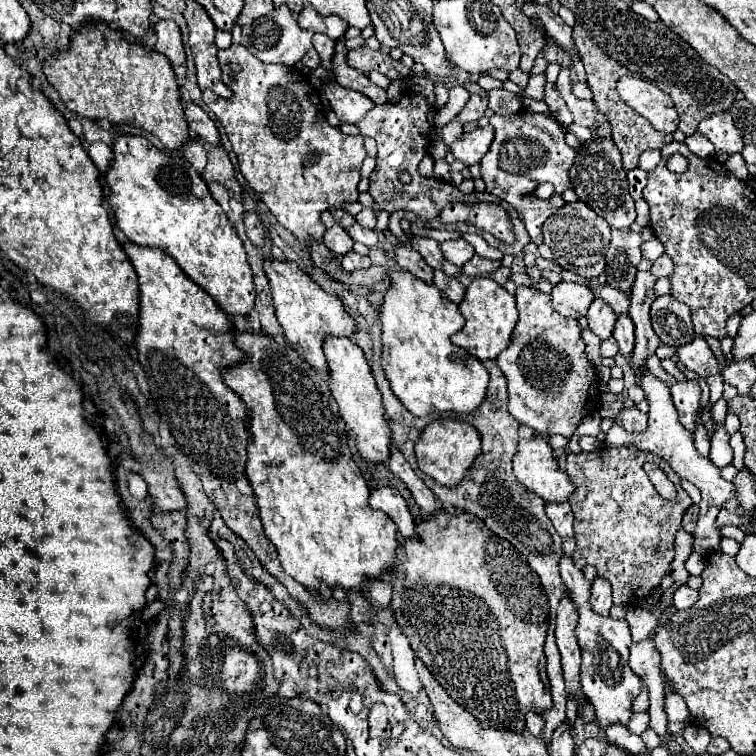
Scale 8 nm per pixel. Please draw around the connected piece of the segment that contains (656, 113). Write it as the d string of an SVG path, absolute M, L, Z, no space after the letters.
M622 77L618 81L618 95L644 119L652 123L654 129L664 133L674 133L678 127L678 113L672 99L648 81L636 77Z

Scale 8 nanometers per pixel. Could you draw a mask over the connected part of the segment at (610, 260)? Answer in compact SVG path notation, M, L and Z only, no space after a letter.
M612 229L612 241L606 253L606 277L608 285L630 293L636 277L636 265L640 263L642 237L630 229Z

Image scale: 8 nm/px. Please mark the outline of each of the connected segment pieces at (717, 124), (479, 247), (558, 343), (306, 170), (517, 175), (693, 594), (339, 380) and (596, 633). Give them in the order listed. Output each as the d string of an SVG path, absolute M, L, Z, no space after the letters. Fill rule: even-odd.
M724 111L724 113L716 113L708 119L704 119L700 123L700 133L706 135L712 145L716 147L716 151L724 151L724 153L740 153L744 143L742 137L738 133L738 129L732 123L732 117Z
M464 233L462 235L468 243L472 243L472 247L476 249L476 253L478 255L484 255L484 257L492 257L492 259L502 259L502 253L500 253L500 249L494 249L494 247L490 247L480 235L472 235L472 233Z
M518 287L516 309L520 317L512 341L496 359L508 381L508 411L518 423L538 433L570 437L578 423L600 405L596 369L584 355L580 327L576 319L562 317L552 307L550 295L532 287Z
M232 43L228 49L220 49L220 51L218 51L218 61L220 61L220 69L222 69L222 81L232 89L232 97L230 97L230 99L224 99L224 97L214 95L212 91L204 91L204 103L206 103L206 107L214 113L214 117L220 121L220 125L224 127L224 131L226 131L230 143L232 143L232 151L234 151L236 157L238 157L238 169L240 169L240 173L242 173L244 179L248 181L250 189L252 189L252 191L260 197L260 201L270 209L272 215L276 215L276 217L278 217L280 213L286 215L286 219L282 217L282 225L286 225L292 235L296 235L298 239L302 239L304 245L308 245L310 239L322 241L322 235L324 235L326 227L322 225L320 215L322 215L326 209L334 207L340 208L342 203L354 203L354 201L358 199L358 189L356 189L356 185L358 185L358 181L360 181L360 165L362 165L362 161L366 159L366 151L364 151L364 145L362 145L364 139L362 139L360 135L344 135L340 129L332 127L332 125L326 121L326 113L324 113L324 109L322 109L320 97L318 97L318 95L320 95L318 89L310 85L308 77L294 77L294 75L290 73L290 67L288 67L288 65L266 65L266 63L262 63L260 59L256 59L244 45L234 45L234 43Z
M522 109L516 115L492 115L490 125L494 127L494 141L482 159L482 179L486 183L486 193L508 201L518 211L520 219L524 219L530 239L540 245L542 223L564 205L562 191L570 187L568 169L572 167L576 153L566 145L562 125L558 125L552 117L538 115L528 109ZM546 181L554 185L556 193L544 201L534 195L534 189Z
M682 585L674 593L674 607L676 609L690 609L696 601L698 601L698 591L696 589L690 589L688 585Z
M326 337L324 339L324 355L328 361L328 385L330 391L340 407L340 415L346 423L346 427L356 435L356 447L358 453L372 461L372 463L386 463L390 457L390 443L392 443L392 433L388 429L388 421L386 421L386 413L382 407L382 397L380 391L374 383L374 377L370 373L368 361L362 353L362 349L346 337Z
M562 557L560 559L560 577L572 597L572 601L578 607L578 627L576 627L576 637L582 649L582 691L588 697L588 701L594 705L596 709L596 719L600 729L606 729L608 725L614 723L622 723L626 725L628 719L632 717L630 707L632 701L636 699L636 695L642 689L642 681L638 675L632 673L632 669L628 667L628 649L630 649L630 629L626 621L620 619L608 619L608 617L600 617L598 613L594 613L590 609L590 581L582 575L580 569L576 569L572 565L572 557Z

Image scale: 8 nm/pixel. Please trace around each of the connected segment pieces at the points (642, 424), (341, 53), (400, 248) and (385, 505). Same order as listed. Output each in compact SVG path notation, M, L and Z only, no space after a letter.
M630 407L630 409L622 409L616 415L614 423L624 427L630 433L642 433L648 427L648 417L642 411L638 411L636 407Z
M338 39L336 41L336 51L334 51L334 57L332 57L332 71L336 75L336 83L342 85L342 87L348 87L348 89L354 89L354 91L360 91L364 93L366 97L370 97L374 103L386 103L386 91L376 87L366 75L362 75L360 71L348 67L346 63L346 45L344 45L344 39Z
M390 217L390 223L388 223L388 229L390 233L394 233L394 237L398 239L398 245L394 249L394 261L408 273L412 273L414 277L422 279L424 283L432 283L432 277L434 277L434 269L424 265L424 259L420 257L418 251L412 249L412 245L406 241L406 235L404 231L400 229L400 219L402 217Z
M378 487L370 491L370 507L384 511L398 525L398 531L402 533L402 537L416 537L416 531L414 531L416 523L398 489Z

